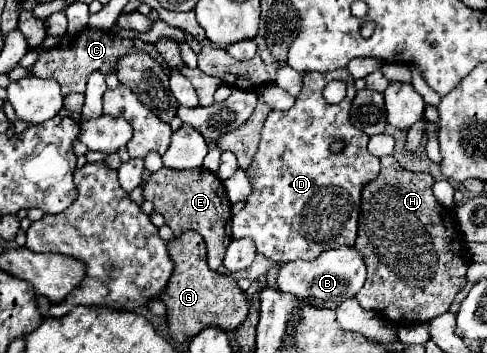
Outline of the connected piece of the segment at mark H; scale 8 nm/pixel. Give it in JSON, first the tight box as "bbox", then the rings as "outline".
{"bbox":[355,156,471,324],"outline":[[[393,156],[381,158],[381,174],[363,188],[359,236],[355,248],[363,254],[367,264],[367,280],[357,296],[359,304],[367,310],[377,310],[395,324],[425,322],[439,314],[445,314],[455,296],[465,288],[465,274],[471,264],[465,242],[459,236],[457,226],[449,224],[447,214],[433,196],[433,176],[425,172],[407,172]]]}

